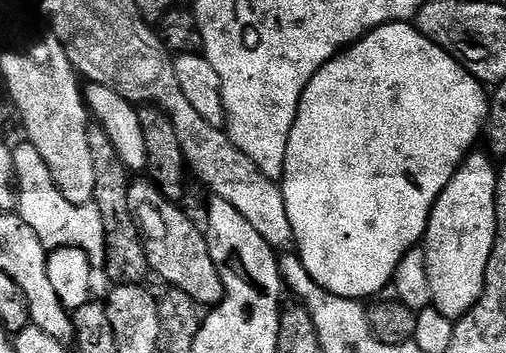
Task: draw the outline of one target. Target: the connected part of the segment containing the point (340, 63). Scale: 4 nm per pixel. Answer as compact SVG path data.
M410 22L385 24L373 28L361 40L338 53L308 82L304 94L298 103L298 113L292 126L292 134L286 147L286 161L280 187L284 206L288 212L288 222L292 222L292 234L296 245L296 254L302 260L304 270L312 274L312 278L321 288L336 294L340 298L369 301L369 296L391 287L397 267L409 248L415 247L425 237L426 227L430 221L432 210L448 182L458 173L462 161L470 155L474 144L479 143L486 127L486 114L490 110L487 89L481 80L477 80L456 58L452 58L436 42L424 38Z

